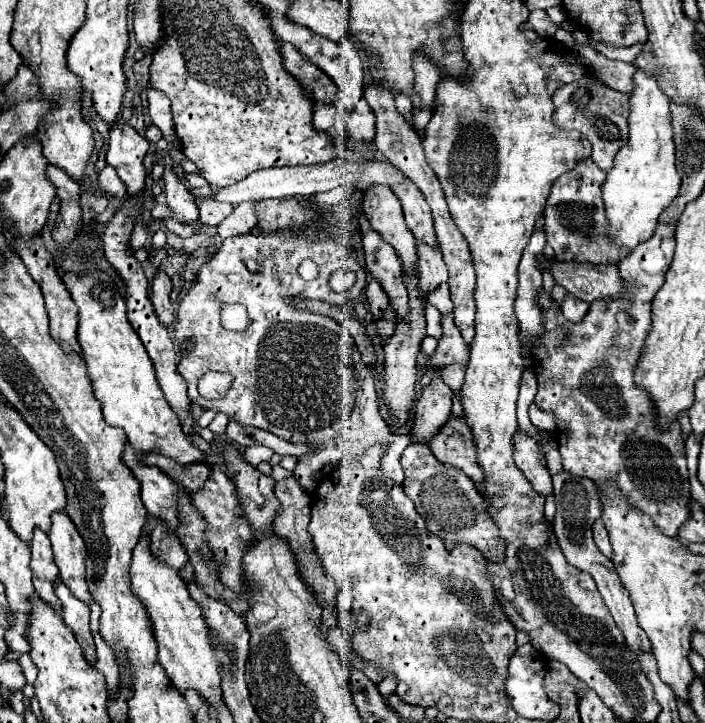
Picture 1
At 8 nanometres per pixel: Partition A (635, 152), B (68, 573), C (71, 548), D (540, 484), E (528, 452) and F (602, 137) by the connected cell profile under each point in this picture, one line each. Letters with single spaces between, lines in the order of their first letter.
A
B C
D E
F

